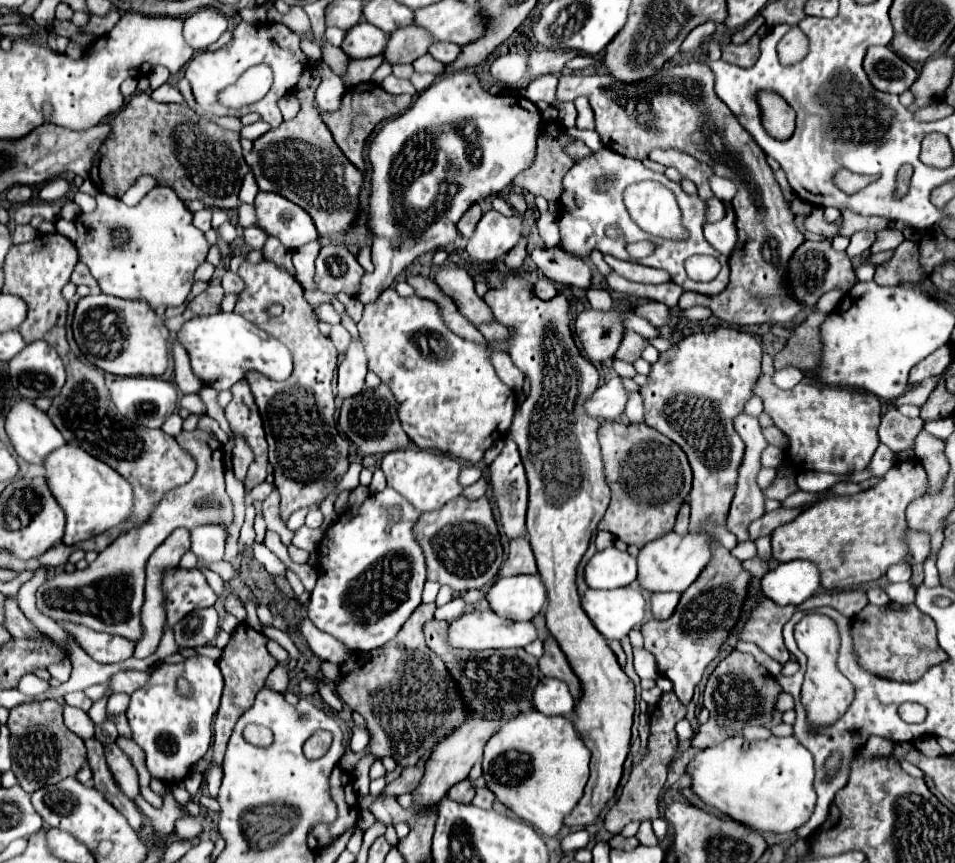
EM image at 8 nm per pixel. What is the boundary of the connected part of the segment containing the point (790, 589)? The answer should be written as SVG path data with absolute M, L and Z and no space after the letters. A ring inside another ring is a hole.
M807 561L777 563L761 579L761 589L777 605L801 605L819 591L819 569Z

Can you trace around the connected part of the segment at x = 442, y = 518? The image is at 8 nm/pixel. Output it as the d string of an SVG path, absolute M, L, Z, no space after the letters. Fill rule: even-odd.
M457 497L439 511L421 513L413 535L425 555L427 579L449 585L455 593L487 587L503 563L503 547L487 497L475 501Z

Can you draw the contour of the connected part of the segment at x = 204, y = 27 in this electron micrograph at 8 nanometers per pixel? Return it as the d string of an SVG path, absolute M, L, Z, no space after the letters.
M201 9L185 19L183 37L195 51L205 51L227 29L227 19L217 9Z

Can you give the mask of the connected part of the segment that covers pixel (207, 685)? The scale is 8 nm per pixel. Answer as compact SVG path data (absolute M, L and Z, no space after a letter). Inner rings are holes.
M199 655L199 657L189 657L189 659L185 659L185 663L177 663L177 665L161 663L151 673L151 681L147 683L147 687L141 687L139 691L135 691L131 695L131 703L127 707L127 719L129 719L129 727L131 727L131 739L147 753L147 771L151 773L153 779L183 781L185 775L189 773L189 769L207 753L211 737L213 737L211 723L213 723L213 715L219 709L221 693L223 693L223 675L219 671L217 661ZM179 677L189 679L189 683L193 685L193 695L189 699L181 697L177 693L177 689L175 689L175 683L177 683ZM189 727L193 727L195 731L189 733Z

